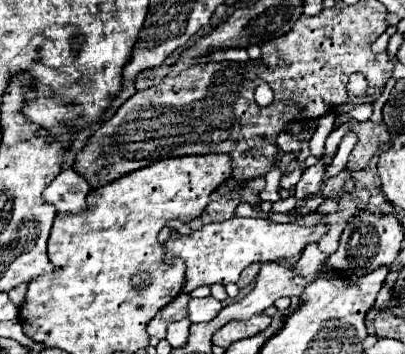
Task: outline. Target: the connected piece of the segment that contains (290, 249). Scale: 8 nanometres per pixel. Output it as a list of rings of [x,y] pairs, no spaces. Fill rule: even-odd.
[[[231,217],[221,223],[207,223],[201,229],[191,231],[189,235],[181,235],[179,231],[171,231],[171,239],[165,243],[167,261],[171,257],[181,257],[187,265],[183,293],[191,293],[199,285],[213,283],[235,283],[241,271],[249,263],[271,263],[271,261],[289,261],[301,255],[303,247],[309,243],[317,243],[327,233],[327,225],[297,225],[297,223],[273,223],[269,219],[253,219],[253,217]]]

